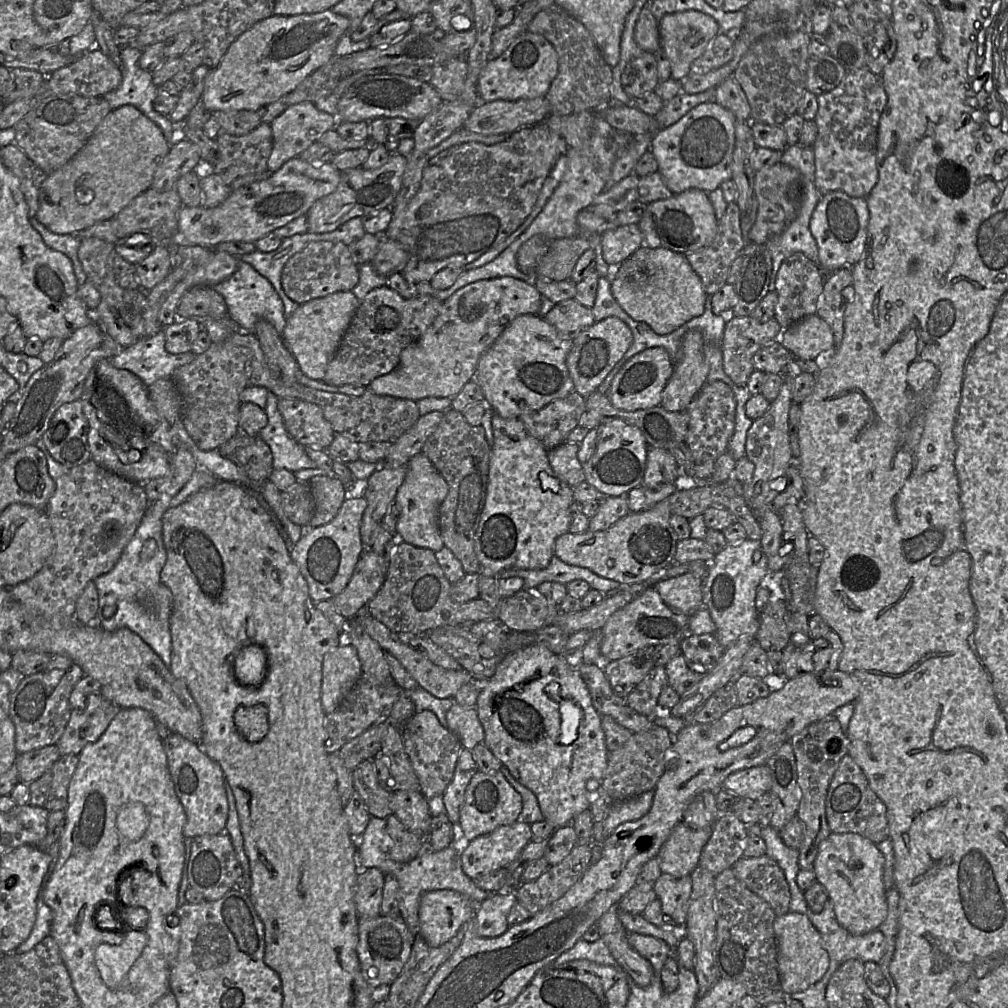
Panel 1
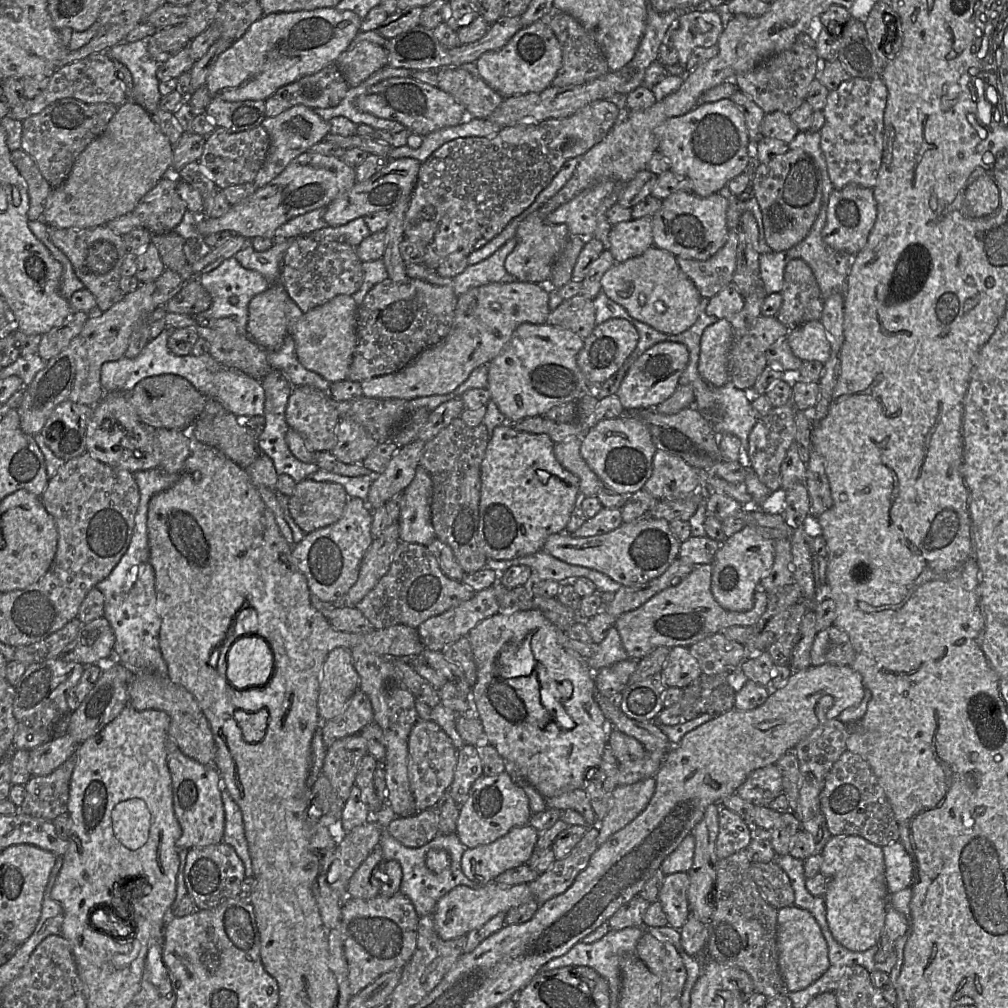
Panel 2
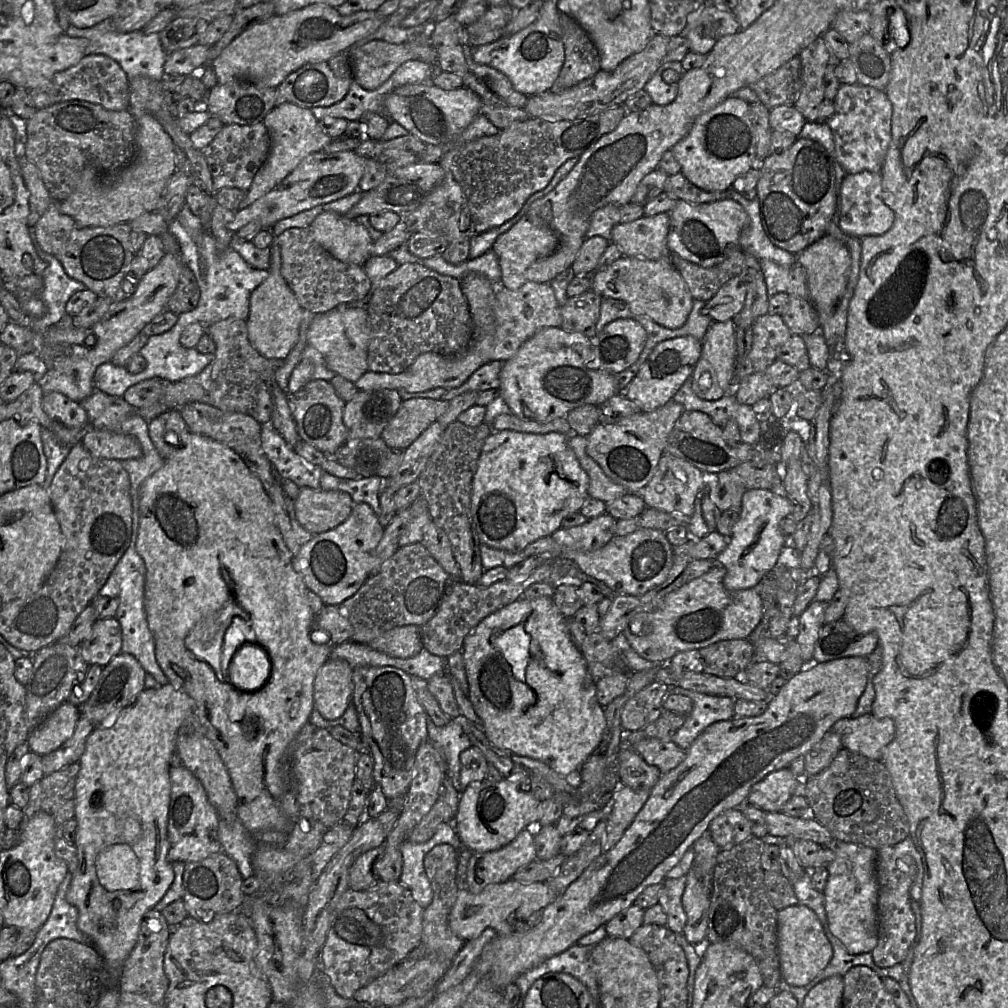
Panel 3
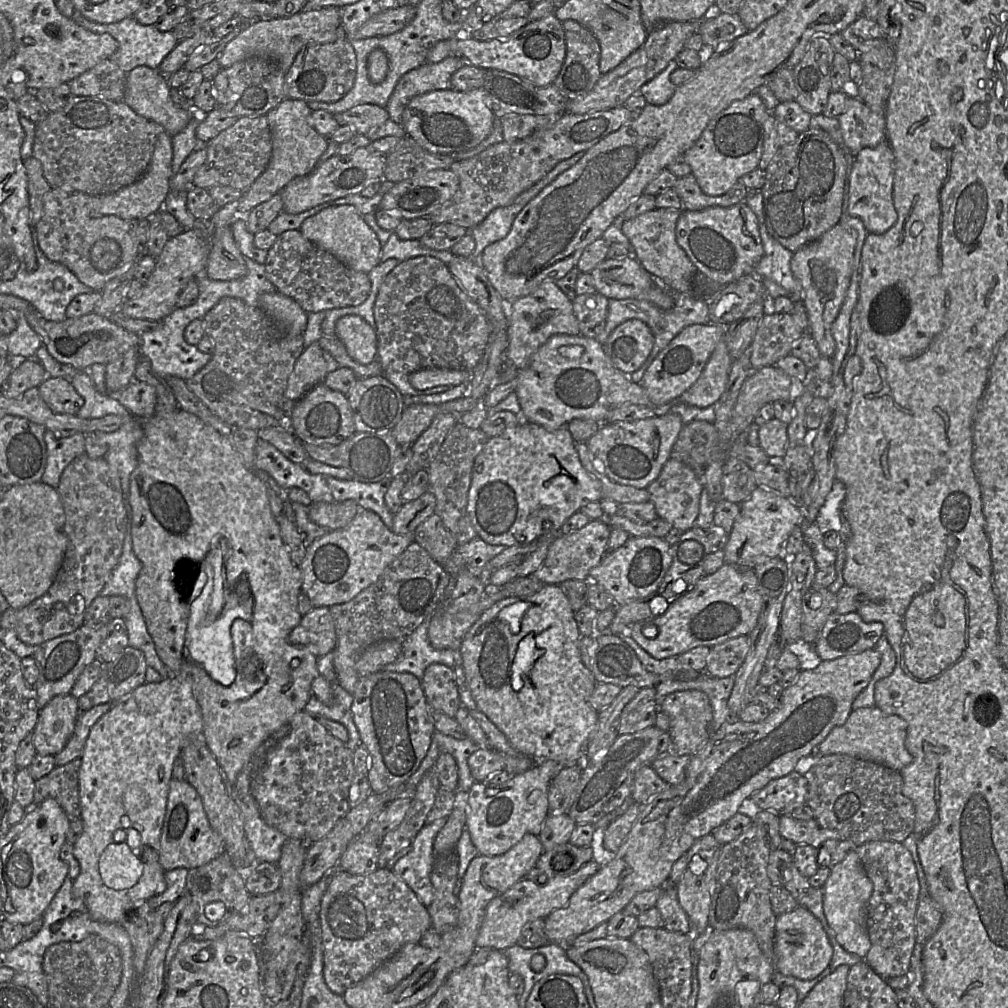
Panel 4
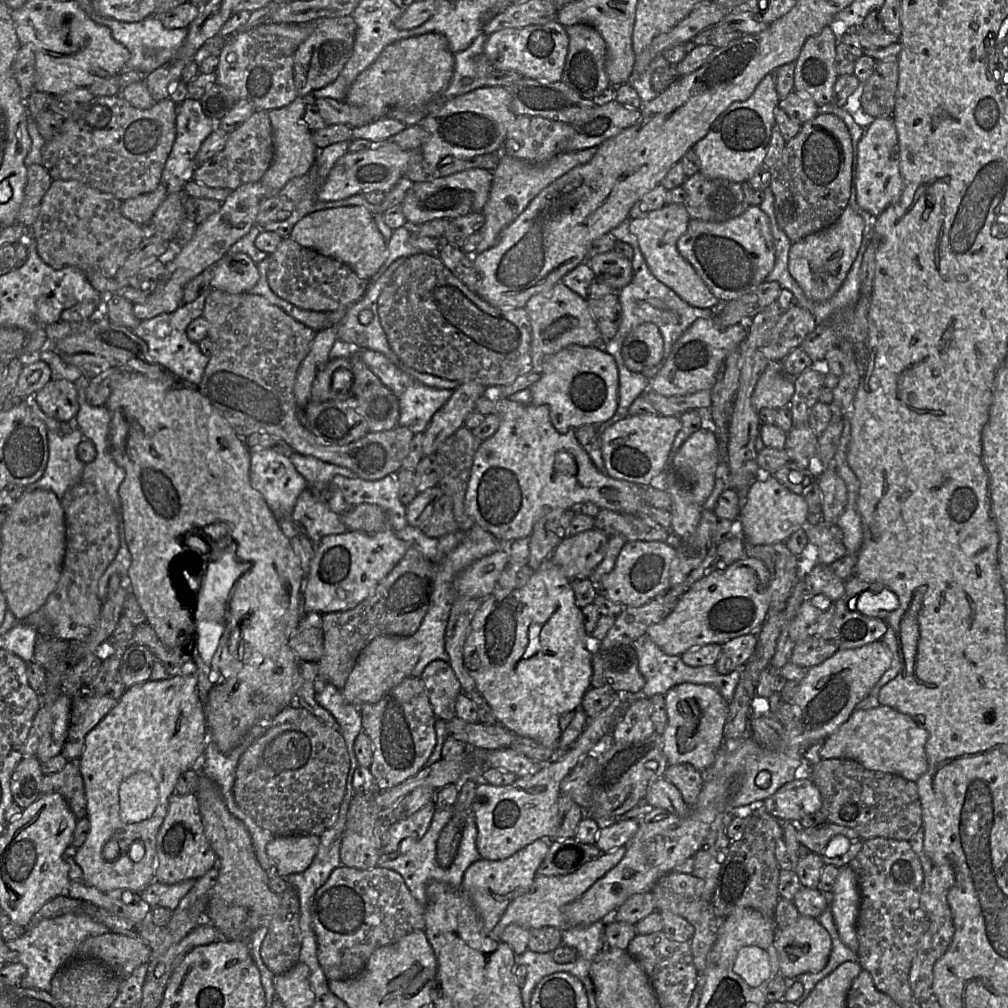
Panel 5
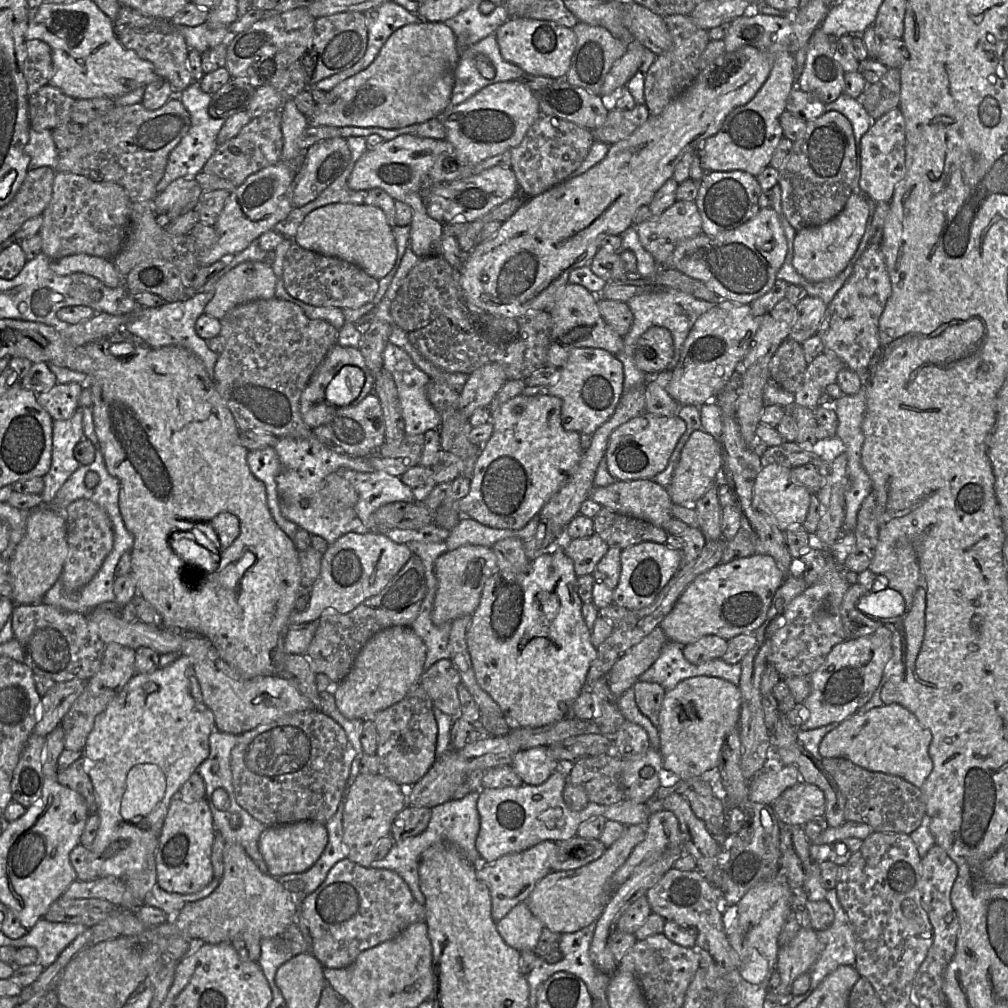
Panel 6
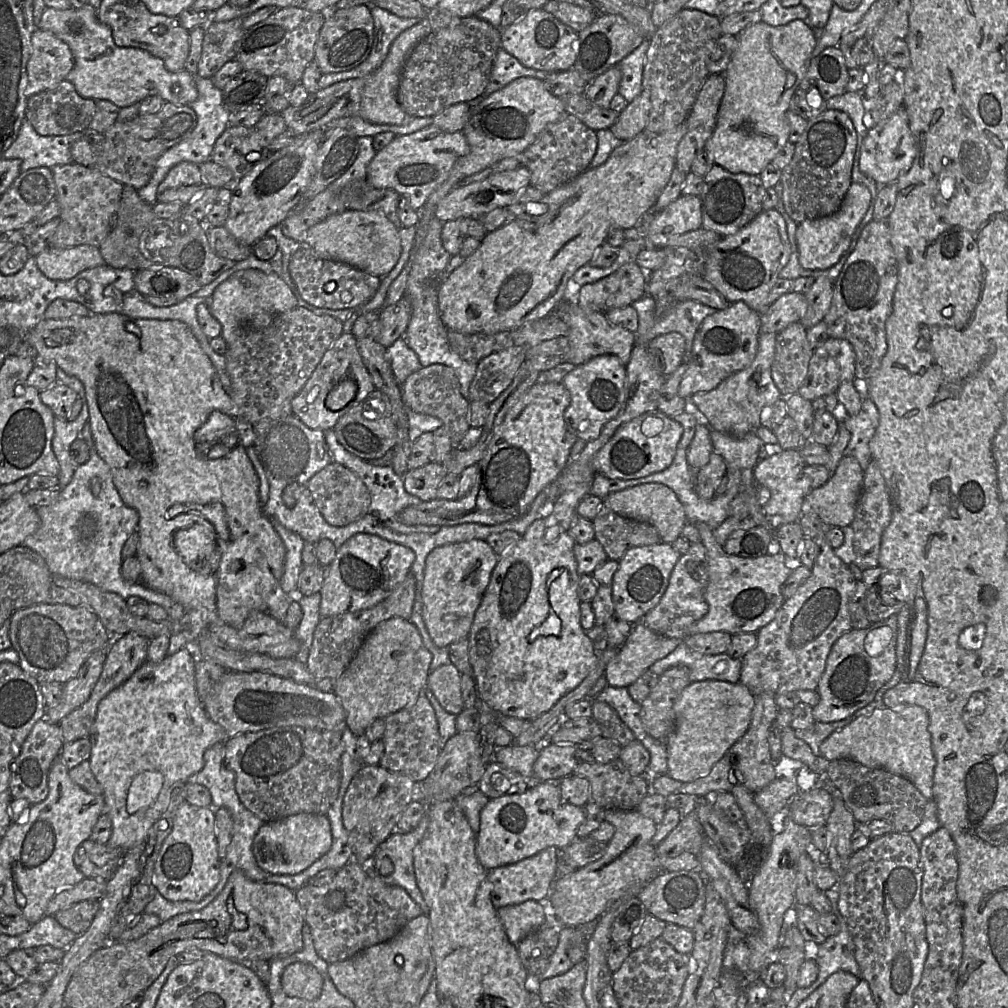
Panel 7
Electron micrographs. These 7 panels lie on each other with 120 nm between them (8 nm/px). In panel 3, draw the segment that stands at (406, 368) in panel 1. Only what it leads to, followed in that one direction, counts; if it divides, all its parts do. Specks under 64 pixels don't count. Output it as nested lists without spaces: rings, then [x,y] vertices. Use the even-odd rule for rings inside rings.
[[[530,281],[517,290],[509,290],[498,285],[495,296],[495,325],[481,328],[474,326],[470,344],[464,352],[453,356],[425,352],[405,371],[398,374],[368,370],[355,382],[358,390],[395,389],[416,393],[438,387],[448,390],[457,388],[481,366],[491,361],[507,361],[514,357],[520,346],[539,330],[560,327],[562,324],[561,306],[550,283]]]

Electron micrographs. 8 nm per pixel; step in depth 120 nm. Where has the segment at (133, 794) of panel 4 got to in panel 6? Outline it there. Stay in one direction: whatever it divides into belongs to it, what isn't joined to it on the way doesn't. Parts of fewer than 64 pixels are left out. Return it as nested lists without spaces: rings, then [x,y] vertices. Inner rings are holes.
[[[179,656],[166,668],[158,668],[151,673],[136,673],[123,690],[109,703],[107,708],[97,716],[94,727],[88,736],[83,757],[85,758],[85,770],[89,775],[97,794],[98,815],[100,826],[93,844],[88,847],[99,859],[99,876],[111,876],[125,879],[133,873],[139,872],[143,867],[148,855],[157,854],[159,838],[162,833],[168,810],[173,798],[179,796],[179,791],[190,776],[197,772],[201,764],[210,755],[210,735],[216,728],[215,717],[204,702],[201,687],[196,677],[193,664],[187,656]]]

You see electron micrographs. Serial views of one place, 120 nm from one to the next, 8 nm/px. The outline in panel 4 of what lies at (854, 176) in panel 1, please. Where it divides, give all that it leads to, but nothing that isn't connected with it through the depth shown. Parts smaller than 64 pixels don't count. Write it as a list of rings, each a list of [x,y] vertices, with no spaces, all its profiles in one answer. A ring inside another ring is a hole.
[[[848,97],[845,109],[837,119],[844,146],[854,158],[861,149],[866,147],[876,147],[887,140],[885,114],[880,114],[871,110],[870,107],[858,97]]]

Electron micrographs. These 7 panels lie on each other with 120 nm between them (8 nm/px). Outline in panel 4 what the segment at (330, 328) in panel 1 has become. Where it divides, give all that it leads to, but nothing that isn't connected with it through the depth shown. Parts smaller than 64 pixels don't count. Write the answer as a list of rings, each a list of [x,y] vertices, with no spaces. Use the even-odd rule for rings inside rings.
[[[341,317],[336,323],[335,333],[354,361],[366,365],[377,359],[376,332],[362,317]]]

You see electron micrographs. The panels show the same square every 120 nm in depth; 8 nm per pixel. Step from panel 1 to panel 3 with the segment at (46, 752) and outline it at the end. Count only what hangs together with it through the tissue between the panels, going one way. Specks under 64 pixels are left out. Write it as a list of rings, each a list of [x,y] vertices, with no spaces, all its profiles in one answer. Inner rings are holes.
[[[80,716],[73,736],[55,751],[42,756],[43,772],[49,775],[74,762],[79,762],[85,751],[86,742],[95,725],[84,716]]]

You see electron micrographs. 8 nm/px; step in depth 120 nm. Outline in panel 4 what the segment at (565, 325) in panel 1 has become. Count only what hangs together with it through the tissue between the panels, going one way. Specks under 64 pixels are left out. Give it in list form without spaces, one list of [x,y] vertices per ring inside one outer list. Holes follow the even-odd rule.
[[[596,292],[576,296],[572,300],[572,305],[580,335],[596,339],[606,325],[609,299]]]

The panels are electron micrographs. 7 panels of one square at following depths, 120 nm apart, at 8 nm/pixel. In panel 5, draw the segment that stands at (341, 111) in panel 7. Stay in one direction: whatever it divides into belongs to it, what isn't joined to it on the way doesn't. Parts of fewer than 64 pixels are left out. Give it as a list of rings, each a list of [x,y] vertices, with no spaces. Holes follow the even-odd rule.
[[[439,33],[404,38],[386,46],[374,63],[361,72],[349,87],[345,102],[366,107],[373,120],[386,117],[391,108],[418,109],[443,93],[454,73],[454,54]]]

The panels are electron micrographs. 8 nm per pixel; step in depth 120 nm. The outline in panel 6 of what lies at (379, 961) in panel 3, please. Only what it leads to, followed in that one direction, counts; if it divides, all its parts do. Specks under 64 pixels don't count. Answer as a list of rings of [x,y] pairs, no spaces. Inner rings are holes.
[[[348,858],[336,863],[324,882],[300,902],[300,914],[312,938],[311,953],[324,968],[351,965],[357,956],[398,936],[409,925],[425,921],[425,906],[413,897],[395,872],[360,866]]]

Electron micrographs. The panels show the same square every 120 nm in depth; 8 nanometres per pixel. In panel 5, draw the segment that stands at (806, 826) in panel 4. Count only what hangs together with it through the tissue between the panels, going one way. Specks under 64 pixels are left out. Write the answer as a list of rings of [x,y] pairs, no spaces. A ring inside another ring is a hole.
[[[827,821],[807,829],[799,829],[797,839],[799,843],[807,847],[812,853],[822,855],[829,842],[835,837],[848,839],[860,838],[851,828],[829,823]]]

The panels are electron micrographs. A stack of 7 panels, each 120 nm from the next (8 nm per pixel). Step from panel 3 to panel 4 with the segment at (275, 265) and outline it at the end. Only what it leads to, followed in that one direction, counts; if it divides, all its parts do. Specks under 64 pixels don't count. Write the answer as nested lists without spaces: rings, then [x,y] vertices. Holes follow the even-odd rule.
[[[278,291],[263,293],[258,306],[270,316],[284,336],[302,335],[307,326],[307,312],[289,296]]]

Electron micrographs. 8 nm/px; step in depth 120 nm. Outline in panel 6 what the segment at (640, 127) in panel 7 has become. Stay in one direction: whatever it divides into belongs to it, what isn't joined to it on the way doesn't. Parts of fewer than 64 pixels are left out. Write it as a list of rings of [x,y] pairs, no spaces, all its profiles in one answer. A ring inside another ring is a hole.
[[[645,104],[636,105],[632,110],[611,107],[604,124],[591,131],[594,141],[612,145],[634,133],[650,117]]]

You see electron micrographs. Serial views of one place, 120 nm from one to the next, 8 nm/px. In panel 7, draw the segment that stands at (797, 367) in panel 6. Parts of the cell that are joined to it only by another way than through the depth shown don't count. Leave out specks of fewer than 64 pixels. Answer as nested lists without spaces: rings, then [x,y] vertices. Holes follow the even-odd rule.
[[[800,322],[790,324],[777,334],[771,373],[782,398],[798,392],[814,350],[807,340],[807,329]]]

